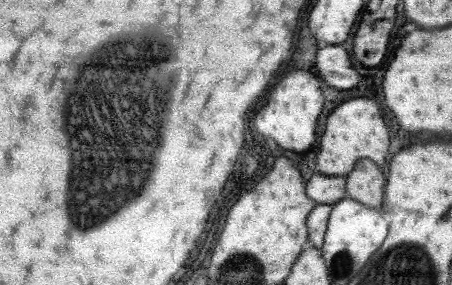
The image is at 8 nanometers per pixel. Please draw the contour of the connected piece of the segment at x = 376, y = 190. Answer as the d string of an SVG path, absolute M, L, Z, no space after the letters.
M361 159L356 163L354 169L345 176L348 197L370 207L382 205L386 179L378 166L371 159Z

